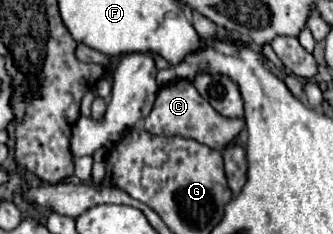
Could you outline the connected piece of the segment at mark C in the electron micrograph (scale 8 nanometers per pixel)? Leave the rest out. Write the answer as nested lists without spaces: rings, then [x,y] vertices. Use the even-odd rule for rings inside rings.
[[[178,81],[174,85],[166,85],[158,91],[152,115],[144,119],[144,129],[152,135],[178,135],[184,139],[194,139],[202,145],[222,151],[242,129],[242,119],[224,119],[220,113],[212,109],[212,105],[200,97],[190,81]]]

